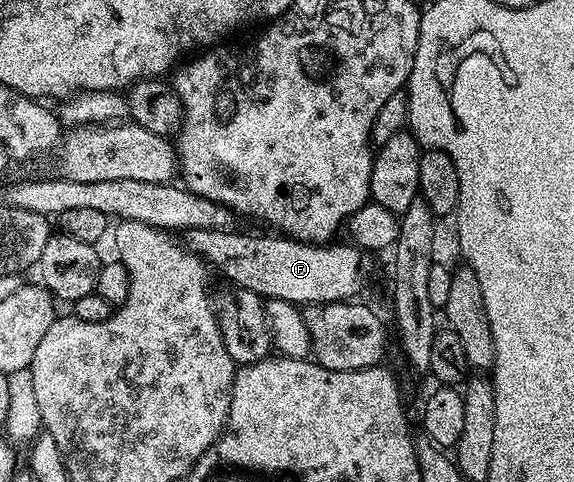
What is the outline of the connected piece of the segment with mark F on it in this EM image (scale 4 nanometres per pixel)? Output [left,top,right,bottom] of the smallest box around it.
[183,229,364,307]

